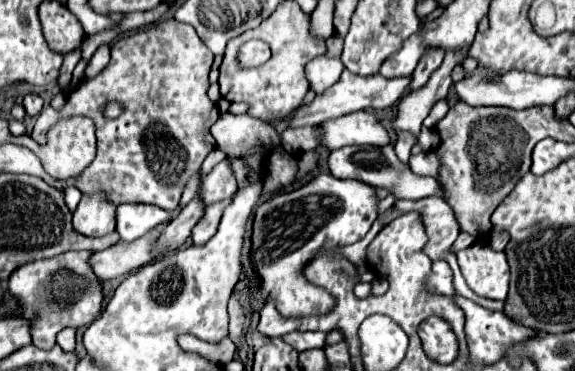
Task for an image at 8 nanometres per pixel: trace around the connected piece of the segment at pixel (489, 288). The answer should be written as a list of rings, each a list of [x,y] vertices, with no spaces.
[[[474,242],[460,250],[458,258],[468,286],[478,296],[506,300],[510,288],[510,266],[504,252],[496,252],[486,242]]]

